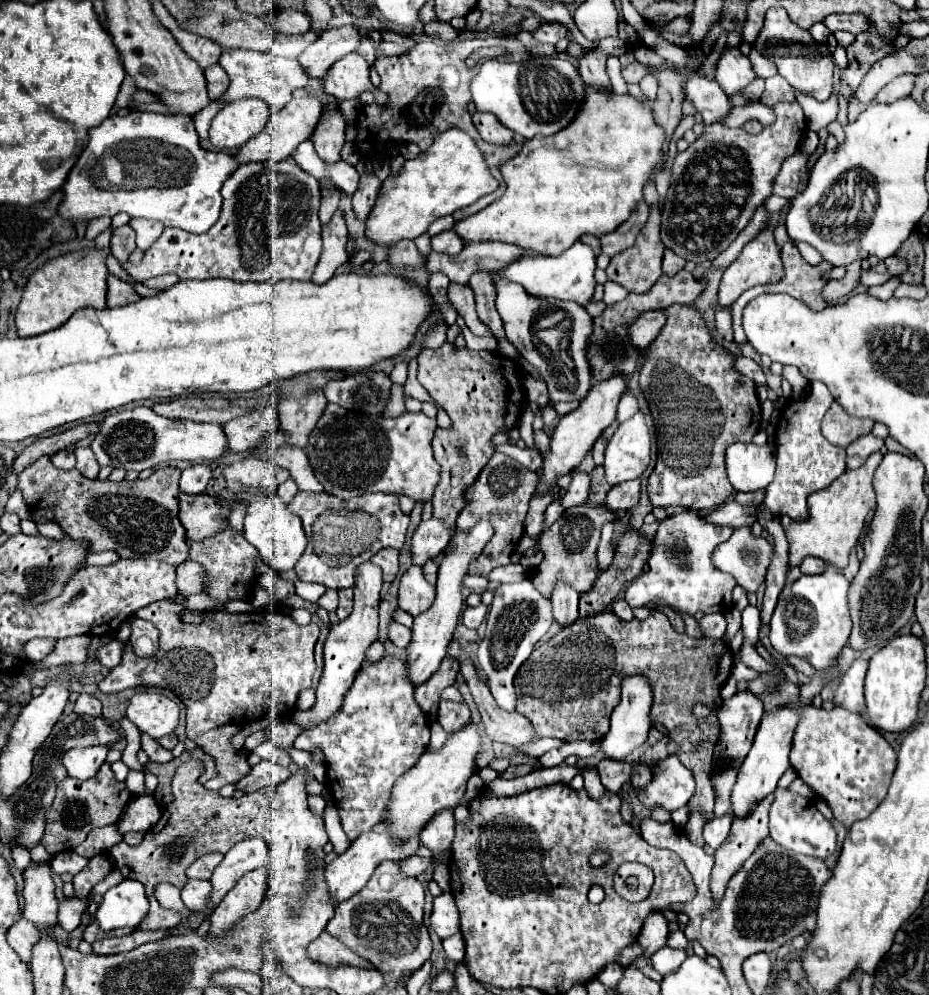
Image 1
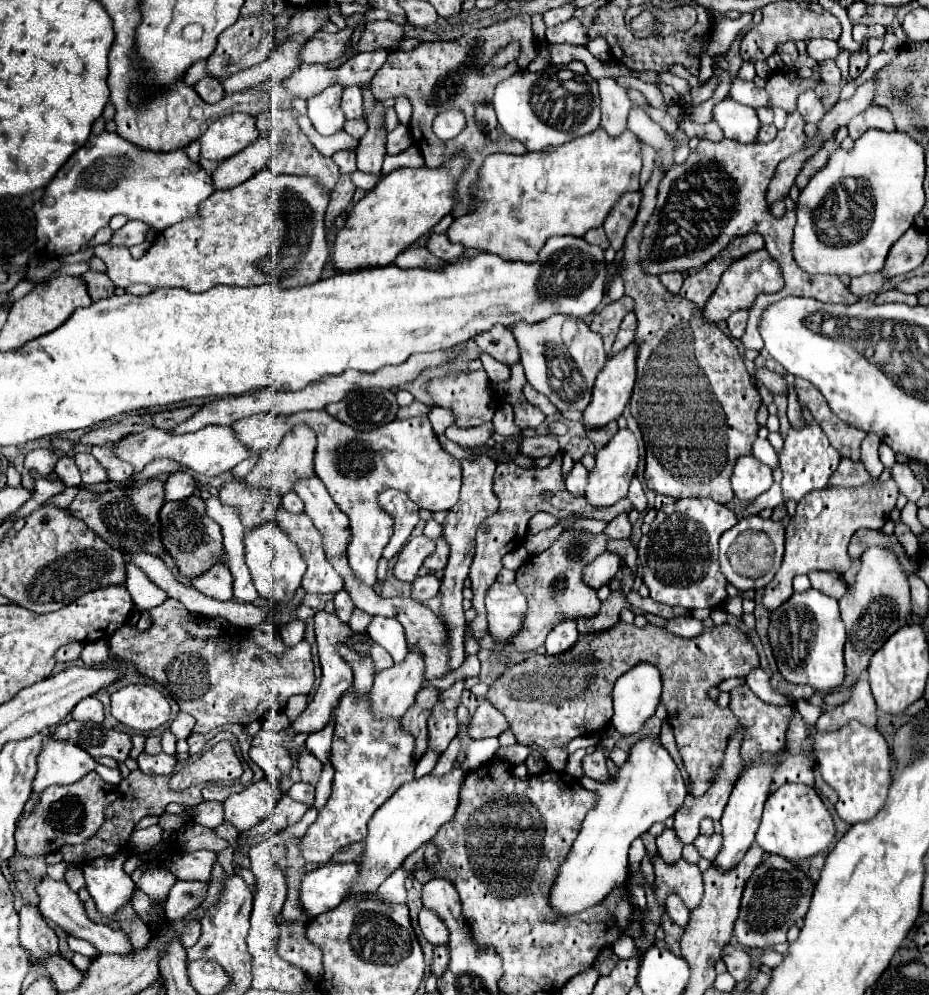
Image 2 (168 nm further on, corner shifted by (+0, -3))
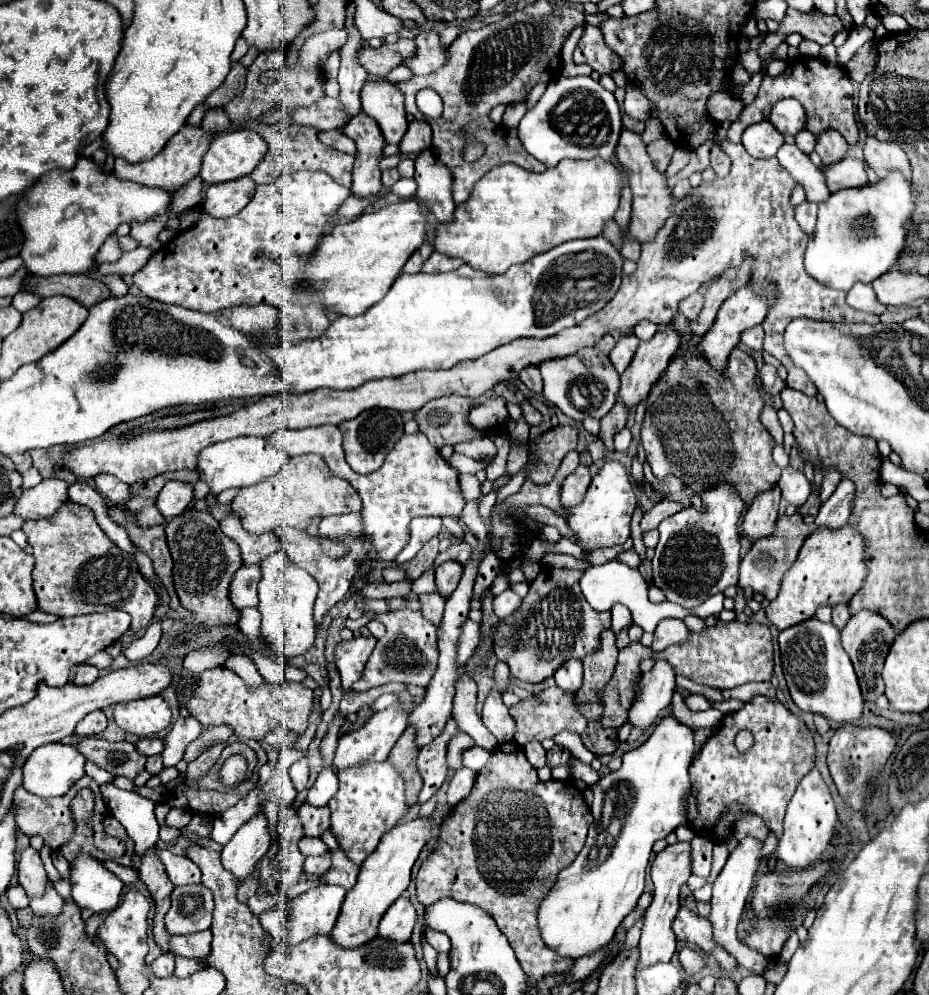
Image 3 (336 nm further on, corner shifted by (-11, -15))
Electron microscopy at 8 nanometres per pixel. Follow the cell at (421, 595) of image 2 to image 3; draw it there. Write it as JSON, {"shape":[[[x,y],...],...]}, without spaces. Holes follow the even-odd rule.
{"shape":[[[445,562],[439,568],[435,568],[435,584],[443,598],[449,598],[457,588],[461,578],[461,568],[463,568],[461,564],[453,564],[453,562]]]}

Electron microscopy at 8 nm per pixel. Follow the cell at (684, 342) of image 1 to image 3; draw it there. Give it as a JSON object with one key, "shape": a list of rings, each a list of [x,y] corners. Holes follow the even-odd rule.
{"shape":[[[677,312],[671,318],[669,326],[679,332],[681,346],[679,346],[677,354],[673,356],[673,360],[669,362],[667,370],[661,374],[661,378],[657,380],[657,384],[653,386],[653,390],[647,396],[645,420],[641,426],[641,442],[647,452],[647,462],[659,480],[663,480],[667,476],[677,476],[695,494],[717,488],[723,482],[731,484],[735,488],[737,496],[749,506],[753,502],[751,498],[757,492],[763,492],[765,488],[775,486],[781,476],[781,468],[771,458],[775,440],[763,428],[763,424],[759,420],[761,410],[765,408],[765,402],[759,394],[755,360],[747,352],[735,348],[729,356],[727,370],[717,372],[697,352],[697,344],[693,342],[693,334],[689,328],[691,322],[685,316],[681,316],[681,312]]]}

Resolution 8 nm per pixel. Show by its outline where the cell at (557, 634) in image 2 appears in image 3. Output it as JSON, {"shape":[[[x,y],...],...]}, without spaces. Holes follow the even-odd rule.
{"shape":[[[567,660],[563,666],[555,672],[555,682],[565,692],[575,692],[581,688],[583,682],[583,664],[581,660]]]}

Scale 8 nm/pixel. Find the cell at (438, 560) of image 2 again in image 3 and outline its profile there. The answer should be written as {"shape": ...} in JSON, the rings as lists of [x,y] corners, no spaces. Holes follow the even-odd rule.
{"shape":[[[459,542],[459,544],[451,544],[445,552],[441,552],[437,558],[435,558],[435,566],[441,566],[443,562],[459,562],[459,564],[465,564],[465,560],[469,560],[471,556],[471,546],[467,542]]]}

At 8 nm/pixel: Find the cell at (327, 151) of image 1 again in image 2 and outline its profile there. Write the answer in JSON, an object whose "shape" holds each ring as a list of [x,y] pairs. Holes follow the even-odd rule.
{"shape":[[[332,84],[330,88],[324,88],[318,96],[310,98],[308,104],[308,118],[312,120],[312,126],[316,132],[328,136],[334,132],[340,132],[344,126],[344,114],[340,110],[340,96],[342,96],[340,84]]]}

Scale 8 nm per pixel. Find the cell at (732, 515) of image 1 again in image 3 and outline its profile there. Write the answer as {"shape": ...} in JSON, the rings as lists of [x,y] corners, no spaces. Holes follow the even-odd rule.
{"shape":[[[787,464],[787,468],[783,468],[783,474],[781,474],[777,486],[781,488],[783,498],[787,500],[787,504],[795,504],[795,506],[805,504],[805,500],[811,494],[809,480],[805,478],[803,472],[795,470],[791,464]]]}

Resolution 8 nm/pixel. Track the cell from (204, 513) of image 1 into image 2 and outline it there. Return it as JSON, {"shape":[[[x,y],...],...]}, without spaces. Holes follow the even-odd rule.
{"shape":[[[190,496],[186,500],[178,502],[164,502],[160,510],[160,538],[166,548],[166,552],[172,556],[180,576],[194,580],[198,574],[206,572],[214,564],[220,562],[220,556],[224,554],[222,546],[222,532],[220,526],[206,514],[206,506],[200,496]]]}

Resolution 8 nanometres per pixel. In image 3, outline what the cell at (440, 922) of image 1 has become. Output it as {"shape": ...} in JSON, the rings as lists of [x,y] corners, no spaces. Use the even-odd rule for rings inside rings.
{"shape":[[[427,928],[427,930],[425,930],[425,938],[427,938],[427,942],[429,942],[437,952],[449,952],[449,948],[451,948],[449,938],[447,938],[443,932],[437,932],[437,930]]]}

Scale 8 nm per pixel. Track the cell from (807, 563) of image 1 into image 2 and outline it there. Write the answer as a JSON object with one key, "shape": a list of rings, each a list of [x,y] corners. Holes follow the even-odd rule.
{"shape":[[[812,572],[808,574],[812,588],[820,590],[820,592],[828,592],[828,596],[840,598],[842,594],[846,594],[846,582],[842,580],[840,574],[834,572]]]}

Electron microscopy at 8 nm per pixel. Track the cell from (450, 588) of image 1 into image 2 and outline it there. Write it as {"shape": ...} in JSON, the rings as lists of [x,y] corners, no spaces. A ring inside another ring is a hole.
{"shape":[[[408,652],[404,664],[394,664],[388,670],[382,670],[374,678],[374,686],[370,690],[370,704],[374,704],[374,716],[402,716],[412,704],[416,692],[422,688],[424,680],[424,662],[418,652]]]}

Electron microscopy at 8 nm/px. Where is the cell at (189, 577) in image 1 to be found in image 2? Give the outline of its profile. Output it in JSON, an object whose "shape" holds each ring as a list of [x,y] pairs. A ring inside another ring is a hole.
{"shape":[[[218,562],[216,566],[212,566],[208,572],[204,572],[202,576],[198,576],[196,580],[192,580],[192,586],[216,600],[230,600],[232,598],[232,584],[234,578],[228,570],[226,564]]]}

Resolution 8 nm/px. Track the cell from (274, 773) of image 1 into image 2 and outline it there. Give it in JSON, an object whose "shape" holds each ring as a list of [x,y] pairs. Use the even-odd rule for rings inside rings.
{"shape":[[[266,780],[250,784],[224,802],[224,822],[232,824],[238,834],[244,834],[274,810],[278,798],[280,788],[272,788]]]}

